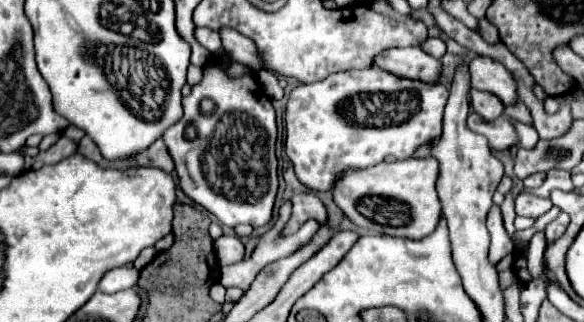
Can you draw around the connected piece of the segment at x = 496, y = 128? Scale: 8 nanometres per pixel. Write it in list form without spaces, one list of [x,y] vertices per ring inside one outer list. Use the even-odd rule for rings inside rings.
[[[471,112],[467,118],[467,128],[475,134],[483,134],[489,140],[489,148],[497,150],[497,152],[511,150],[513,146],[519,144],[515,126],[505,116],[499,116],[497,120],[487,122],[487,120],[481,120],[481,116],[477,116],[475,112]]]

